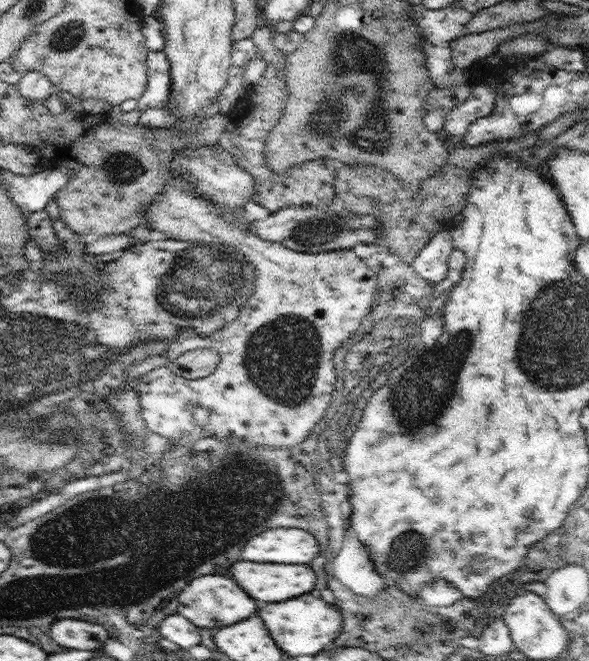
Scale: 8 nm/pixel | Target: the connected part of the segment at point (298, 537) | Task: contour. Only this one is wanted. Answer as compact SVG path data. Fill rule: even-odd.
M272 528L254 536L242 550L244 560L308 564L320 548L317 538L300 528Z

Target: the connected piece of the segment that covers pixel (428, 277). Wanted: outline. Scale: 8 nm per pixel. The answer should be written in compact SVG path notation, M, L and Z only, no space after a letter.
M449 227L439 230L417 255L410 258L414 270L429 284L444 280L453 249L453 236Z

